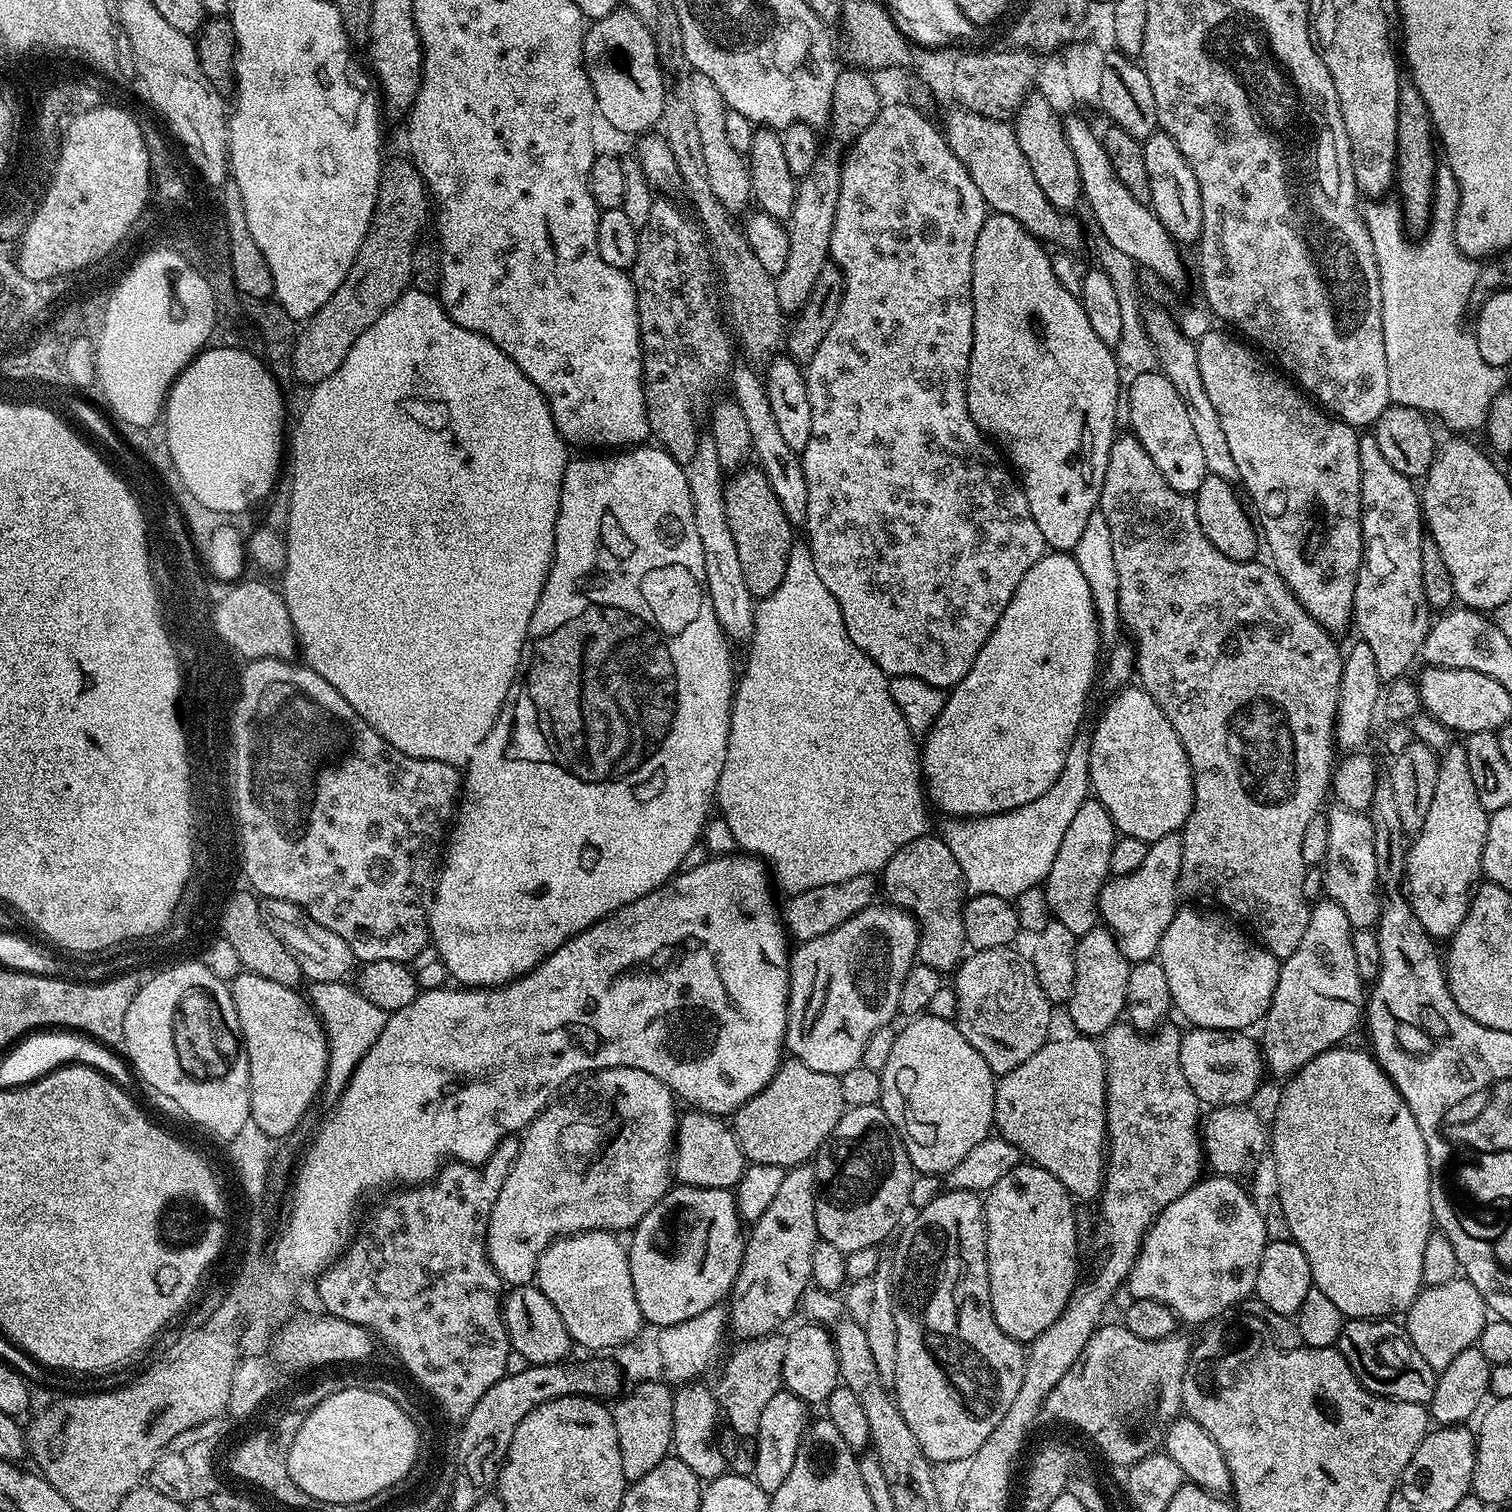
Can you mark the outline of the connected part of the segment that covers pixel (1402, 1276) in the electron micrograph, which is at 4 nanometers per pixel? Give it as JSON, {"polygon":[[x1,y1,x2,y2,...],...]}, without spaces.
{"polygon":[[1337,1046,1335,1048,1327,1048,1322,1054,1318,1054,1310,1062,1306,1062,1297,1072,1292,1073,1288,1084,1280,1092,1280,1101,1276,1104,1276,1113,1272,1116,1272,1124,1270,1120,1270,1152,1272,1148,1272,1164,1274,1175,1276,1178,1276,1189,1280,1191,1282,1198,1282,1214,1286,1214,1286,1222,1290,1222,1291,1240,1295,1242,1302,1250,1302,1254,1306,1254,1306,1262,1310,1262,1310,1274,1312,1275,1312,1283,1315,1288,1322,1290,1322,1294,1326,1294,1326,1298,1330,1298,1330,1302,1334,1302,1334,1306,1338,1306,1338,1310,1346,1318,1354,1320,1375,1320,1377,1318,1395,1317,1395,1312,1403,1313,1414,1302,1414,1298,1422,1290,1424,1284,1424,1275,1422,1274,1422,1250,1426,1250,1426,1238,1434,1231,1434,1221,1432,1218,1432,1207,1430,1206,1430,1162,1426,1154,1426,1142,1422,1142,1422,1130,1418,1130,1418,1122,1414,1122,1414,1114,1410,1114,1410,1106,1406,1106,1406,1102,1402,1098,1402,1094,1394,1086,1394,1082,1382,1070,1382,1066,1376,1061,1371,1051,1360,1048,1344,1048,1348,1046]]}

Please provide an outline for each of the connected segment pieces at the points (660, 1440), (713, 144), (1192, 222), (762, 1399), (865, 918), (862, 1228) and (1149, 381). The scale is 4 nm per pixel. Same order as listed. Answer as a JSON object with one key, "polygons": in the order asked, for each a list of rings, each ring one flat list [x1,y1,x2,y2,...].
{"polygons":[[[641,1380,623,1393,611,1409,614,1426,618,1430,618,1450,622,1454,622,1474,631,1482,646,1478,658,1462,669,1459,672,1452,673,1389,667,1383,657,1380]],[[693,71,691,87,691,101,694,104,694,117,698,126,700,145,703,159,706,161,710,187,718,202,731,214,743,210,752,200,752,183,745,157,734,146,730,146,726,138,726,114,729,107,725,104,722,94,718,94,718,86,706,78,706,74]],[[1162,131,1153,132,1147,140,1143,141,1143,146,1146,174,1150,178,1152,191,1150,201,1152,211,1174,241,1199,241,1202,230,1202,198,1198,178,1194,178,1194,170,1190,170,1186,158,1182,158,1182,150,1178,150,1174,138,1170,138]],[[784,1334,759,1336,757,1340,737,1343,737,1348,729,1354,720,1372,720,1381,714,1384,714,1391,723,1419,738,1435,755,1437,762,1422,762,1410,766,1410,766,1402,782,1391,782,1358,786,1358,787,1341,788,1337]],[[869,906,864,908,858,914,854,914,854,918,842,922,842,926,830,930,830,934,822,934,813,940,803,941,797,947,800,949,797,952,795,949,791,953,788,966,788,1025,786,1026,784,1043,787,1051,795,1059,806,1062,806,1066,810,1066,810,1070,822,1070,822,1074,834,1074,840,1077,842,1074,846,1074,846,1070,854,1070,855,1068,861,1067,864,1051,866,1050,866,1042,870,1038,870,1034,874,1034,874,1030,882,1030,883,1028,889,1027,893,1023,892,1019,897,1019,900,1011,900,999,902,998,902,982,906,982,906,974,918,960,916,947,920,941,920,926,917,924,915,918,912,917,912,913,903,907,876,907]],[[871,1104,870,1106,858,1106,857,1108,848,1108,838,1122,838,1126,828,1135,827,1142,822,1145,819,1152,814,1157,814,1167,816,1169,816,1234,817,1237,826,1242,830,1242,830,1246,838,1246,838,1250,845,1254,854,1250,866,1250,883,1245,883,1240,897,1231,896,1223,900,1220,900,1215,911,1205,911,1186,914,1177,914,1169,906,1146,901,1142,900,1135,896,1132,896,1127,890,1122,890,1118,886,1118,884,1109,879,1104]],[[1155,370,1139,375,1126,391,1130,404,1131,435,1136,436,1138,442,1142,442,1142,446,1146,446,1146,454,1150,454,1150,458,1154,458,1154,466,1158,466,1158,470,1162,470,1162,478,1166,478,1166,482,1170,482,1170,486,1174,490,1195,494,1198,486,1202,486,1205,476,1209,475,1209,470,1206,461,1202,458,1200,443,1191,426,1186,402,1182,402,1182,394,1178,394,1178,390,1174,390,1174,382,1170,382,1170,378,1166,378,1163,372]]]}

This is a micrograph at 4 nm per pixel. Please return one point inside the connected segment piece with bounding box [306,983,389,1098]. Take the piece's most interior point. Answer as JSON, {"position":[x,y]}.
{"position":[355,1027]}

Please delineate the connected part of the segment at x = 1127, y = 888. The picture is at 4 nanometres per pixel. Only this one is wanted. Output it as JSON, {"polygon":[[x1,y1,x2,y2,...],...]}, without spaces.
{"polygon":[[1176,834,1151,841,1138,869,1128,876,1112,876,1102,886,1100,920,1114,934,1122,954,1132,964,1153,959,1159,953,1162,934,1166,934,1166,926,1176,917,1183,845]]}

